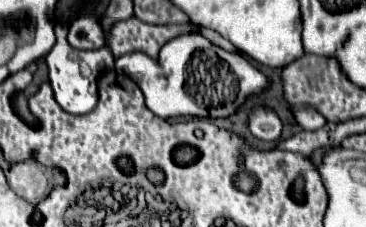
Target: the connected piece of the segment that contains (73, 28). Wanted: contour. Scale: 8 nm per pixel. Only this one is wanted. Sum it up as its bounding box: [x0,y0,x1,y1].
[68,17,104,49]

